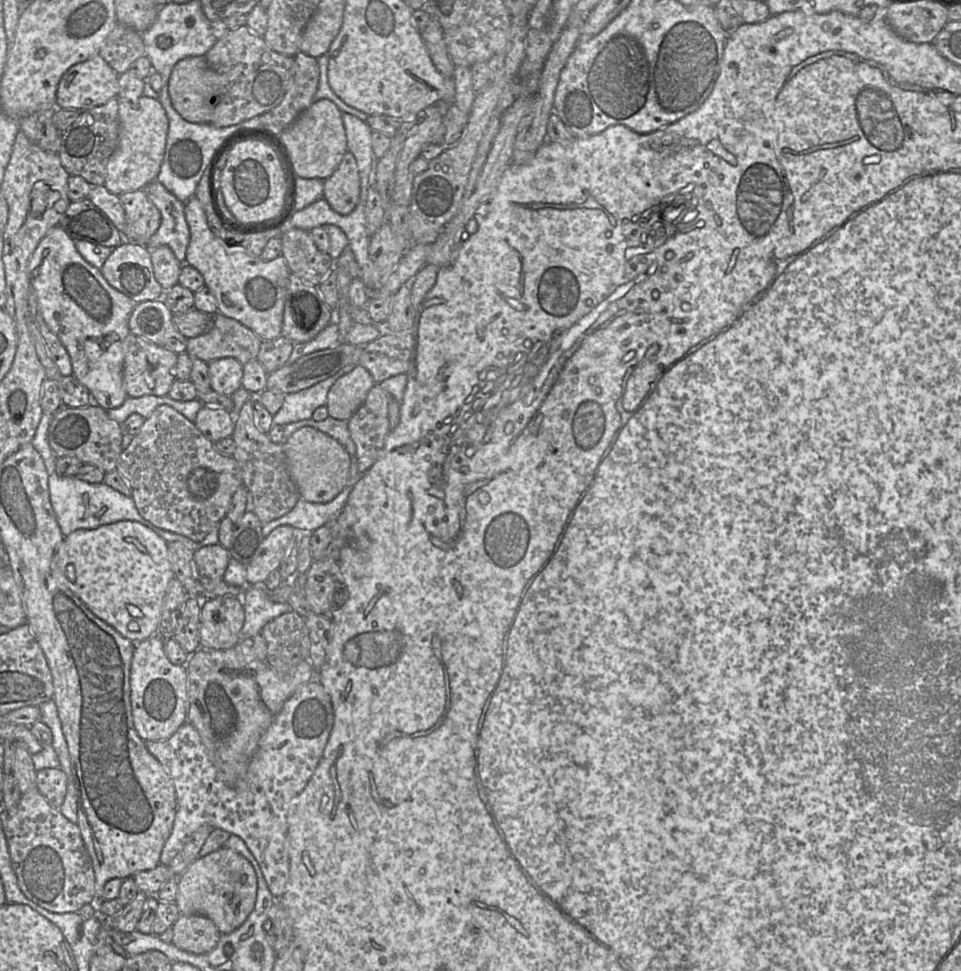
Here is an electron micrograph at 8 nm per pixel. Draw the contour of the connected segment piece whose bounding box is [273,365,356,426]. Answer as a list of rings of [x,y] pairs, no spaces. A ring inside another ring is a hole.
[[[356,365],[342,368],[332,377],[307,389],[285,394],[280,410],[273,416],[273,423],[281,426],[312,418],[313,412],[320,406],[326,406],[327,396],[332,385],[342,376],[354,369]]]

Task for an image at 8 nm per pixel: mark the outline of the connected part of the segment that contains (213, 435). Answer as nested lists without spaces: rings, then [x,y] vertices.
[[[202,406],[194,423],[208,440],[216,443],[232,436],[235,417],[223,408]]]

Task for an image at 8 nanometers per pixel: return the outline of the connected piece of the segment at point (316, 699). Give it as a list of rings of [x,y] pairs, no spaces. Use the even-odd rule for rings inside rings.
[[[317,680],[303,684],[284,703],[280,712],[259,741],[251,757],[244,780],[237,788],[227,786],[218,776],[206,747],[197,730],[185,722],[166,740],[145,741],[148,751],[165,768],[173,780],[177,812],[171,833],[160,855],[160,863],[169,865],[172,858],[182,849],[187,839],[202,825],[220,828],[239,836],[257,860],[271,894],[280,899],[290,879],[288,851],[288,812],[291,802],[306,787],[316,770],[334,724],[334,712],[330,696]]]

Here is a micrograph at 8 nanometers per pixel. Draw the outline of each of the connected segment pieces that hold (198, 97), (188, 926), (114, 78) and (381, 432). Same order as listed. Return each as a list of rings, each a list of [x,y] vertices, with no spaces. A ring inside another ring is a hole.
[[[188,56],[181,59],[174,66],[169,79],[169,94],[174,108],[188,122],[210,123],[219,89],[219,77],[209,67],[205,56]]]
[[[180,914],[172,928],[174,934],[171,943],[181,950],[197,955],[211,952],[221,936],[214,922],[200,914]]]
[[[97,54],[64,73],[56,93],[56,108],[88,110],[118,94],[119,74]]]
[[[375,384],[364,403],[348,420],[348,430],[356,446],[358,471],[362,474],[376,462],[390,433],[389,397]]]

